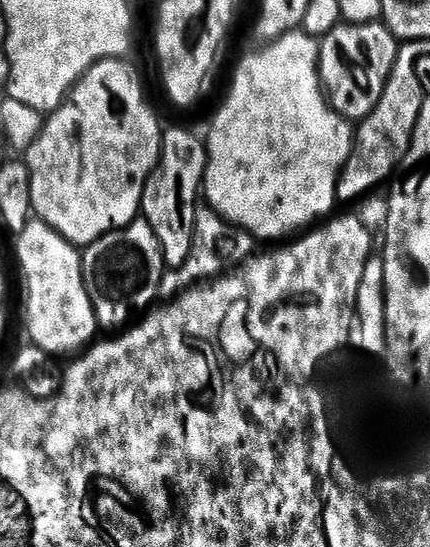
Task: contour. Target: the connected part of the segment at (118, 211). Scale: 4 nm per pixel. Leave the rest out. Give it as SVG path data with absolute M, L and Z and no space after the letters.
M107 58L104 62L94 64L81 76L80 81L72 87L64 103L51 114L47 115L43 123L40 135L26 151L26 161L30 172L30 196L32 197L32 212L39 221L45 222L50 228L54 228L68 242L77 248L87 248L102 236L114 232L118 228L126 228L131 222L141 217L142 196L146 188L146 180L154 172L154 168L160 163L160 140L162 137L162 125L156 119L148 98L144 95L144 86L140 83L140 74L128 63L128 60Z

